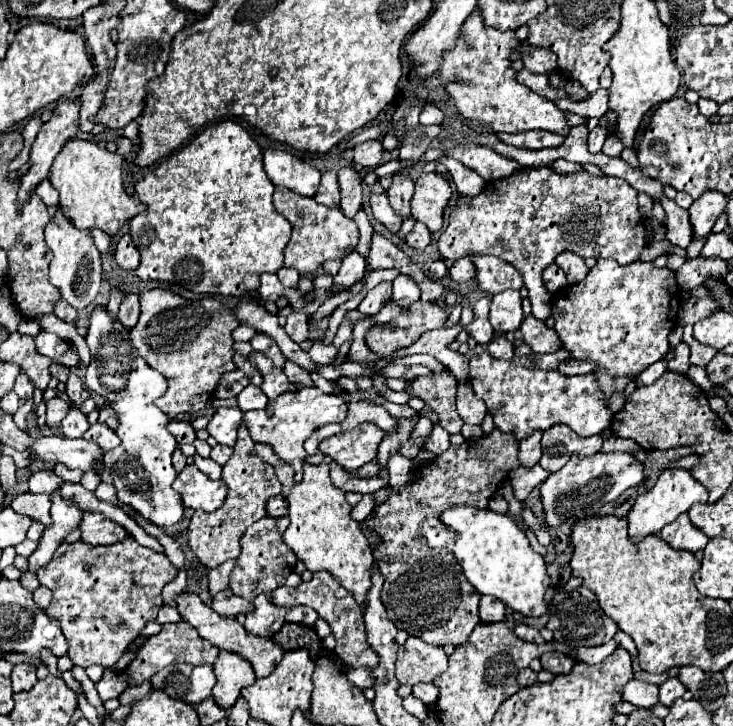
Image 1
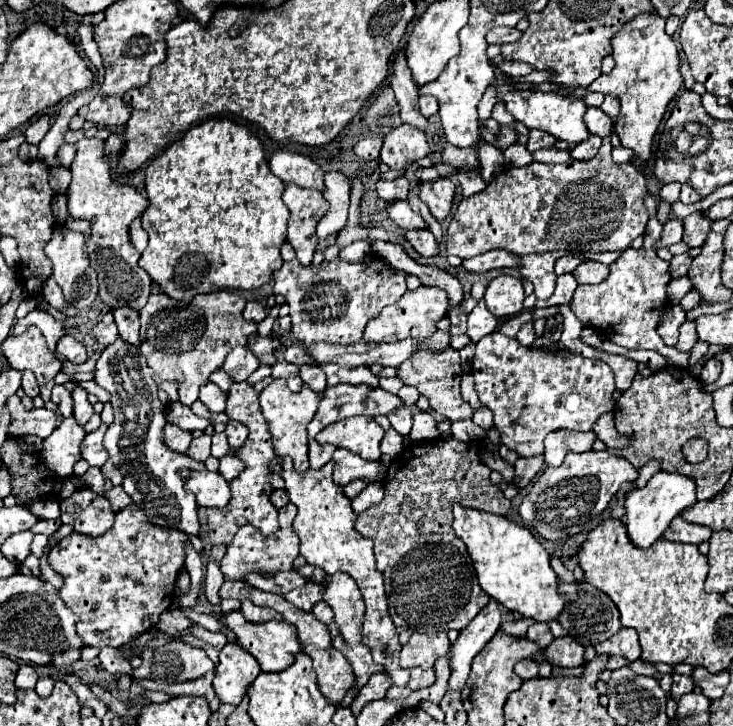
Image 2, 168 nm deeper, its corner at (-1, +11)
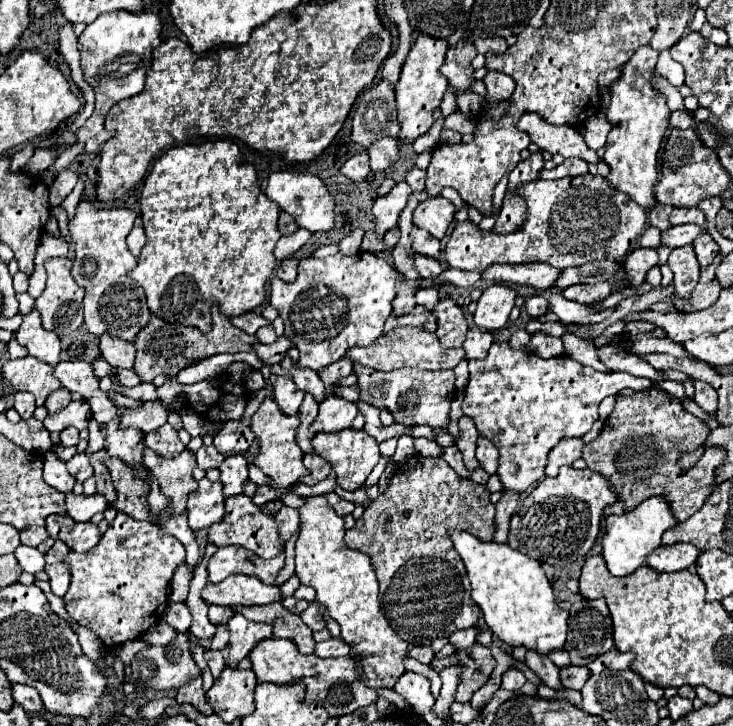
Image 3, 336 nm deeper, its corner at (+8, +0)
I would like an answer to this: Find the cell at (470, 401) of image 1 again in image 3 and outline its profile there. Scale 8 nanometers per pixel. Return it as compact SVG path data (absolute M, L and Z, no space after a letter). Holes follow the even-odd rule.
M478 438L478 448L476 448L476 460L480 462L480 466L488 472L488 474L496 474L498 468L498 450L496 446L486 440L486 438Z

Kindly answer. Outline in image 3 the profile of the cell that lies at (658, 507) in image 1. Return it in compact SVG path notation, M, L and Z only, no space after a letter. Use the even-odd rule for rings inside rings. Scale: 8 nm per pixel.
M654 496L644 500L636 510L622 514L622 516L608 516L606 518L606 534L602 538L602 556L612 576L628 576L636 572L640 566L646 564L646 558L660 546L662 534L676 526L676 518L668 502L662 496Z

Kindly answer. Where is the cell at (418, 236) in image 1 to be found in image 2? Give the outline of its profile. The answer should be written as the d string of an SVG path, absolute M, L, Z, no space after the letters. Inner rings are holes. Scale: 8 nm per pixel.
M411 229L411 231L405 233L405 237L407 237L407 241L415 247L415 251L417 251L419 255L425 255L425 257L439 255L435 237L431 235L429 229Z

